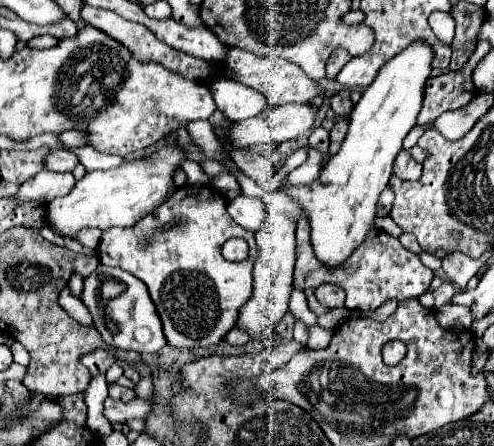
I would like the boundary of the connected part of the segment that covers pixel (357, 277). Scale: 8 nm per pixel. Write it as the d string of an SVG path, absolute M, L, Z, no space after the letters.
M304 215L298 223L296 231L296 243L298 243L298 255L296 255L296 271L294 271L294 285L300 289L318 287L324 283L336 283L346 289L346 307L350 311L366 311L366 309L378 309L388 299L418 299L422 293L428 291L430 281L434 273L422 265L420 257L416 253L410 253L400 245L400 241L380 229L372 229L372 235L364 239L364 243L356 249L356 255L344 263L344 267L338 267L336 271L328 271L326 267L320 267L316 259L312 259L312 247L308 247L308 223L304 223Z

